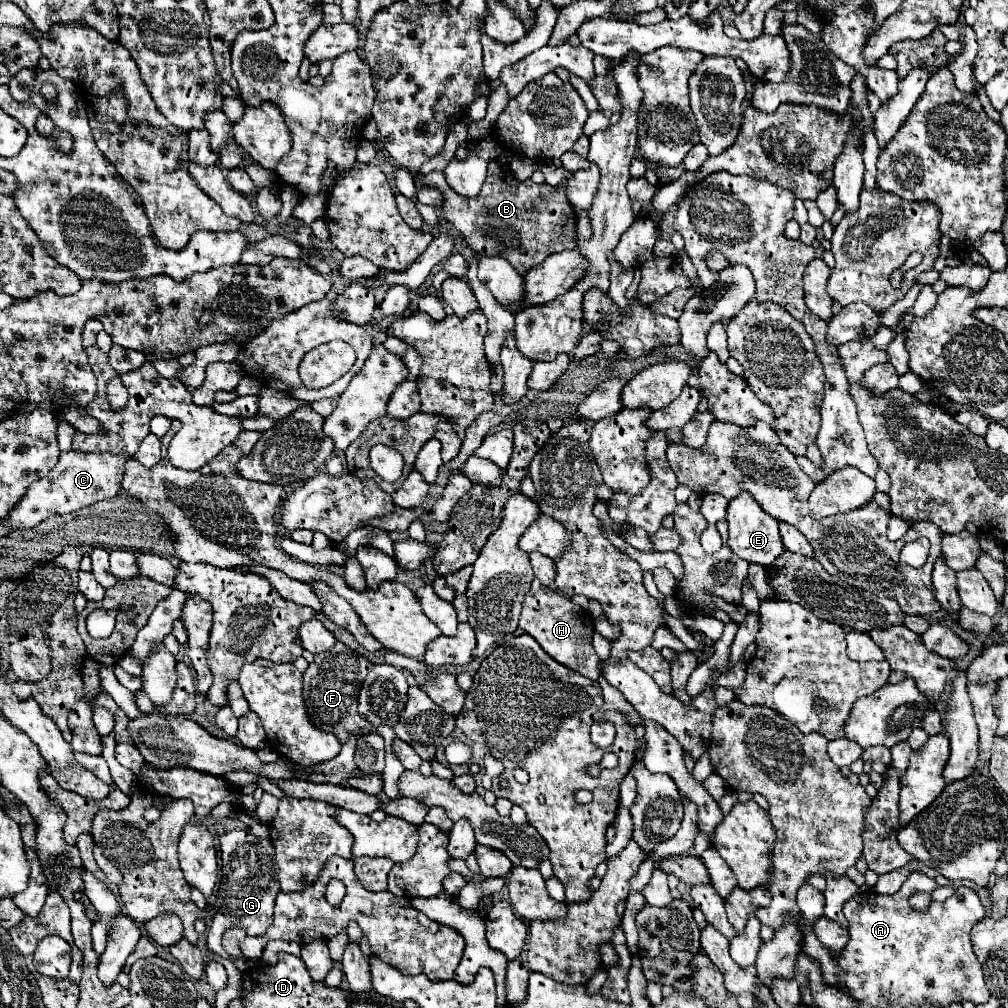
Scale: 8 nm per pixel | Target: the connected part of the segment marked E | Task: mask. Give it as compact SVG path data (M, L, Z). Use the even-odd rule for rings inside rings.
M742 492L734 500L730 500L726 520L728 520L728 534L730 534L728 546L742 560L756 562L762 566L772 566L772 562L776 562L776 558L786 550L784 544L780 542L780 528L778 528L780 522L776 518L772 518L768 512L760 510L760 506L752 498L752 494Z

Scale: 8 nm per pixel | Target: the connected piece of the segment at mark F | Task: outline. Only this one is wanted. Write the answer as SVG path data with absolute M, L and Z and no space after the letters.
M336 642L332 650L316 654L314 662L304 672L304 700L314 724L320 726L322 730L330 730L330 732L334 730L334 734L338 736L342 744L358 732L378 732L386 740L388 756L386 756L386 768L382 772L382 780L384 780L386 796L394 800L401 797L398 794L396 782L398 782L398 776L404 772L404 766L400 766L400 760L392 754L392 740L396 734L392 734L392 728L388 726L372 726L370 722L364 722L364 718L360 718L360 712L358 712L358 690L360 690L360 684L364 682L364 676L368 676L368 672L372 670L372 666L374 664L370 660L356 654L346 644Z

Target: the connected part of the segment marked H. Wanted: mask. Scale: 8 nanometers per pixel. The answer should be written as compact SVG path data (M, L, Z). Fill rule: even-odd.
M536 578L532 580L532 586L524 598L520 624L518 628L526 634L530 634L548 656L558 660L560 664L572 668L574 672L588 676L590 680L598 682L598 654L592 648L592 634L594 634L594 618L588 610L572 604L572 600L564 594L560 594L554 588L542 586Z

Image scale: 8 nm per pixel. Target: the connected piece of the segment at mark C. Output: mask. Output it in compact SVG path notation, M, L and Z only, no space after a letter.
M76 450L62 452L58 464L48 472L48 476L34 482L24 494L24 498L16 504L16 508L8 516L10 526L14 530L32 528L38 522L46 520L50 514L70 514L88 504L114 498L120 492L126 460L128 458L108 454L108 452L106 454L86 454L86 452L76 452Z

